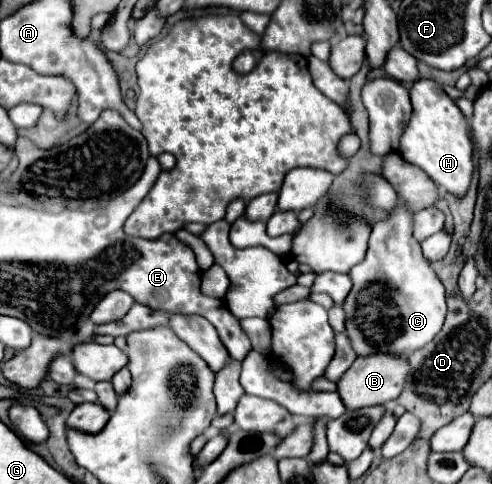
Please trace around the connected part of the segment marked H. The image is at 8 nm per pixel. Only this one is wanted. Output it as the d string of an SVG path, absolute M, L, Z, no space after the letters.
M418 79L412 89L410 89L410 99L412 99L412 117L410 117L410 123L406 125L404 133L402 133L402 139L400 139L400 155L420 167L440 189L452 193L454 197L464 197L464 193L468 191L470 187L470 181L472 181L472 173L474 173L474 143L472 143L472 137L470 137L470 125L466 121L466 117L462 115L462 111L458 109L458 105L444 93L442 85L432 81L432 79Z

